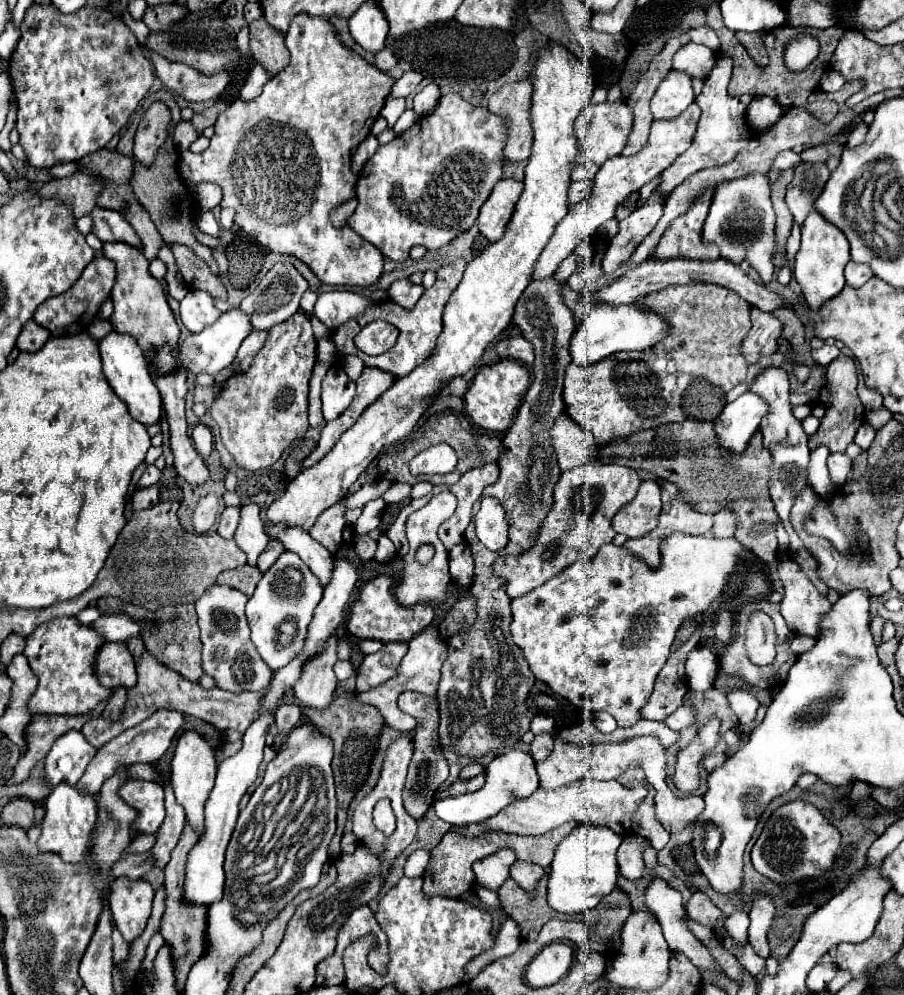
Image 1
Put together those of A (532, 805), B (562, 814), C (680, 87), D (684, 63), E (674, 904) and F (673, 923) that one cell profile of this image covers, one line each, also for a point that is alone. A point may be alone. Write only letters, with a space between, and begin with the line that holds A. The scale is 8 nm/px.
A B
C
D
E F

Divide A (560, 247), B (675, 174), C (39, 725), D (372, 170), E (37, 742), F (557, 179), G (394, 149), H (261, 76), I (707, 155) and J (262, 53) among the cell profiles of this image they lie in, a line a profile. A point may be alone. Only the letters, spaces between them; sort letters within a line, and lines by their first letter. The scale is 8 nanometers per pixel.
A
B I
C E
D G
F
H
J

